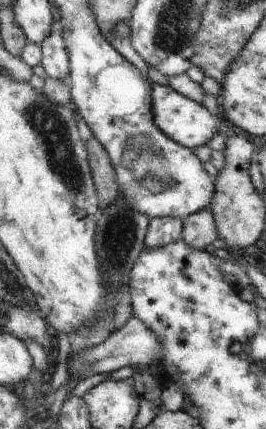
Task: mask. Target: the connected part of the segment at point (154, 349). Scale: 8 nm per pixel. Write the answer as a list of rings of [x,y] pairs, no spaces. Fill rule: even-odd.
[[[130,316],[124,325],[118,330],[112,330],[106,341],[102,341],[100,345],[95,345],[92,349],[82,349],[78,355],[74,355],[74,361],[68,366],[72,371],[78,373],[78,377],[92,377],[100,373],[113,372],[120,367],[132,367],[132,365],[157,364],[162,357],[160,351],[160,343],[156,339],[154,333],[150,333],[138,319]]]

